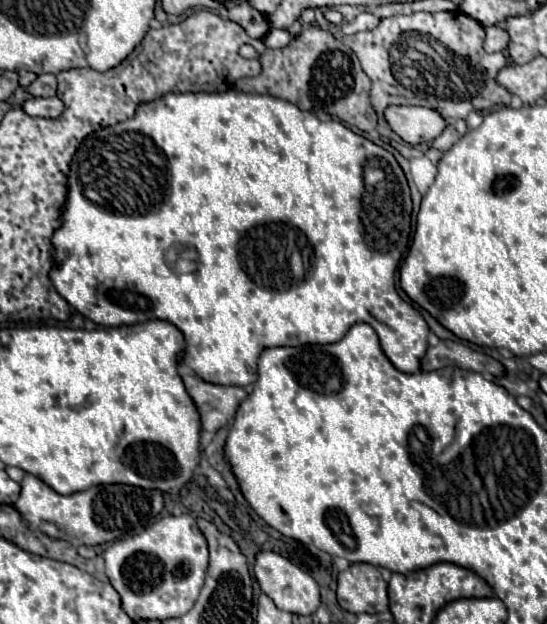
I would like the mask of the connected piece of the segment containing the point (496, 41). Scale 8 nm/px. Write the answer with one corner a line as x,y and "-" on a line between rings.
489,26
489,28
485,28
485,34
487,36
485,36
483,48
487,52
501,52
501,50
507,48
509,36
507,36
507,32
501,26

